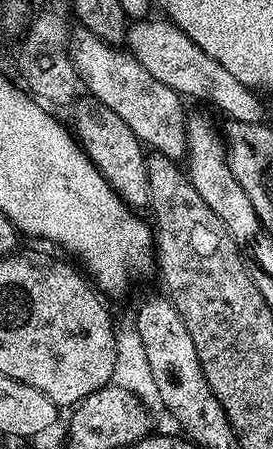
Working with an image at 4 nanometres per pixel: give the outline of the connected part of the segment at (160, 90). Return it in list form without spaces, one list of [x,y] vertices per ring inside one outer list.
[[[83,28],[77,31],[70,42],[70,53],[83,89],[87,93],[89,90],[95,101],[120,116],[145,147],[167,158],[183,159],[188,152],[188,118],[180,103],[183,102],[181,95],[166,88],[162,80],[154,80],[154,76],[123,49],[98,40],[98,36]]]

